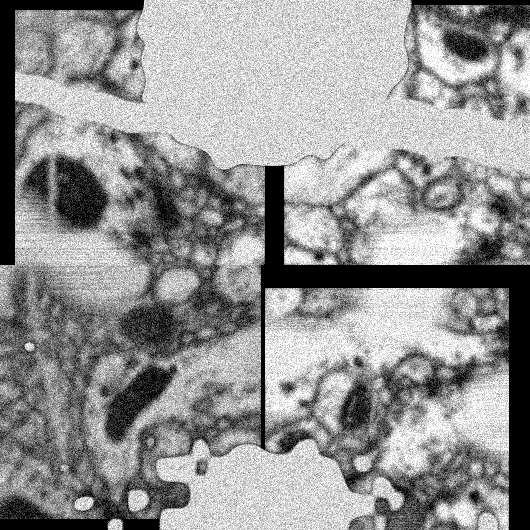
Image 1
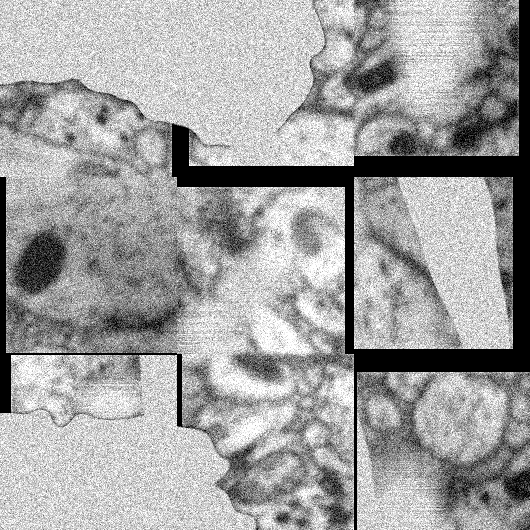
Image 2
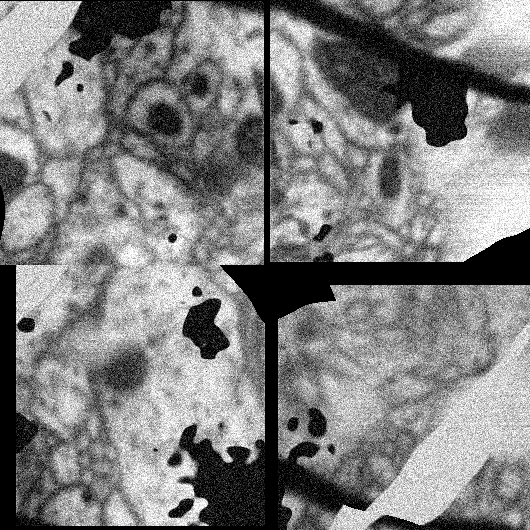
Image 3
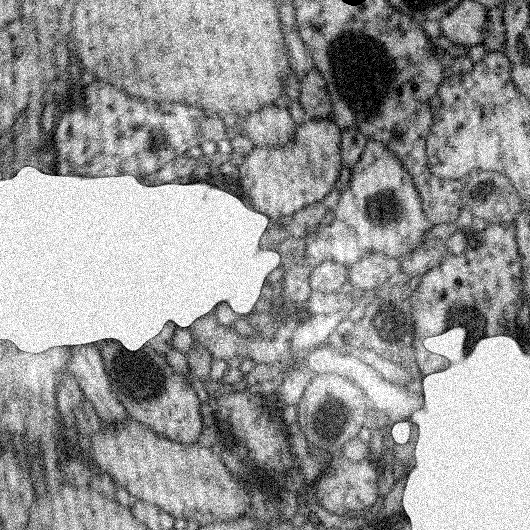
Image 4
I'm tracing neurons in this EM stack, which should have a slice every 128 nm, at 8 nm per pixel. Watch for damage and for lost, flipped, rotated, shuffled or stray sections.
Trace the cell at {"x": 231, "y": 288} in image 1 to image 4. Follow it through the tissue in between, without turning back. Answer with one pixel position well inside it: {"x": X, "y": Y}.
{"x": 278, "y": 182}

